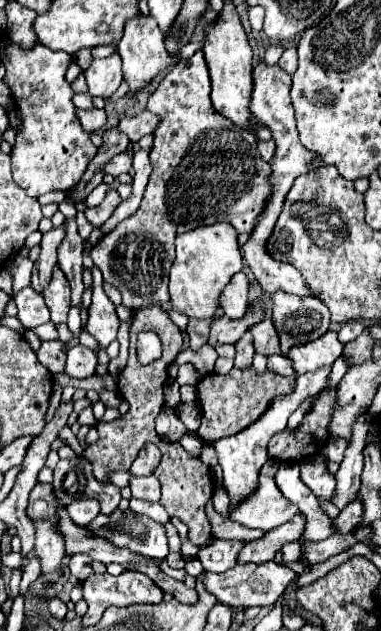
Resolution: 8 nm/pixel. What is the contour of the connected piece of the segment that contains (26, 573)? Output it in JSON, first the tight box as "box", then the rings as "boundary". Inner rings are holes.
{"box":[20,551,41,595],"boundary":[[[30,551],[28,554],[30,563],[22,569],[22,581],[20,583],[20,595],[25,595],[27,593],[28,587],[33,583],[41,574],[41,567],[38,559],[36,559],[34,552]]]}

